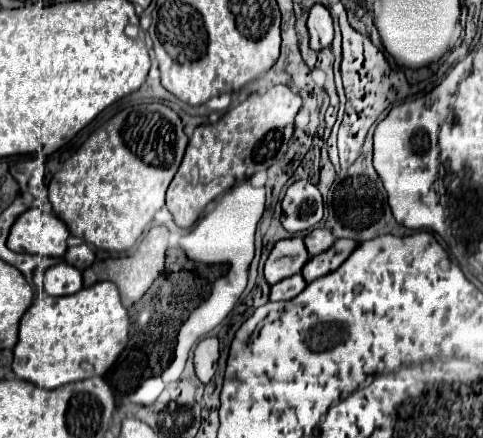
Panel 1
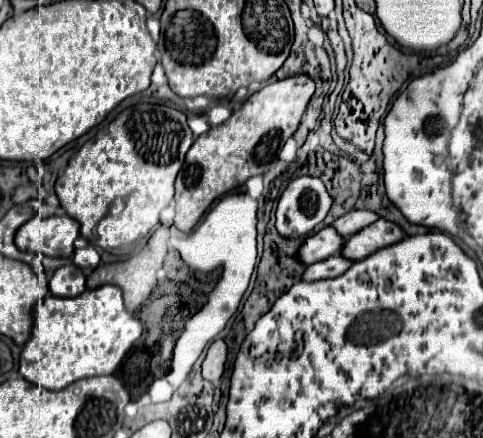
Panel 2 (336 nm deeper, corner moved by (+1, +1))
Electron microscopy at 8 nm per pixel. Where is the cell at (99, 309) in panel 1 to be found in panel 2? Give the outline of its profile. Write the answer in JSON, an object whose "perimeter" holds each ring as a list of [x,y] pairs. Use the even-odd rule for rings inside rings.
{"perimeter":[[[107,284],[75,298],[55,298],[49,294],[35,310],[33,338],[21,356],[19,372],[47,390],[63,390],[81,378],[113,374],[141,334],[143,324],[125,310],[117,286]],[[35,340],[39,354],[35,354]]]}

